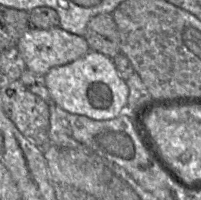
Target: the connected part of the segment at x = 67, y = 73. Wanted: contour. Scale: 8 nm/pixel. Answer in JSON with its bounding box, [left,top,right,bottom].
[45,50,129,120]

